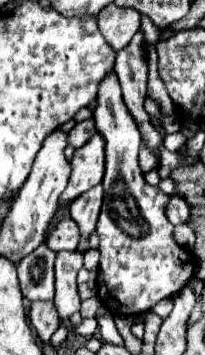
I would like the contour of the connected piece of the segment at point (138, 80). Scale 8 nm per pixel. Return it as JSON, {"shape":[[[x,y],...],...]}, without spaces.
{"shape":[[[143,31],[135,33],[131,43],[117,53],[117,63],[115,63],[115,75],[119,79],[121,91],[123,91],[123,101],[133,115],[141,137],[147,141],[147,145],[157,151],[157,145],[163,141],[163,137],[153,129],[149,123],[149,115],[143,109],[145,101],[145,89],[147,89],[147,59],[145,59],[145,37]]]}

